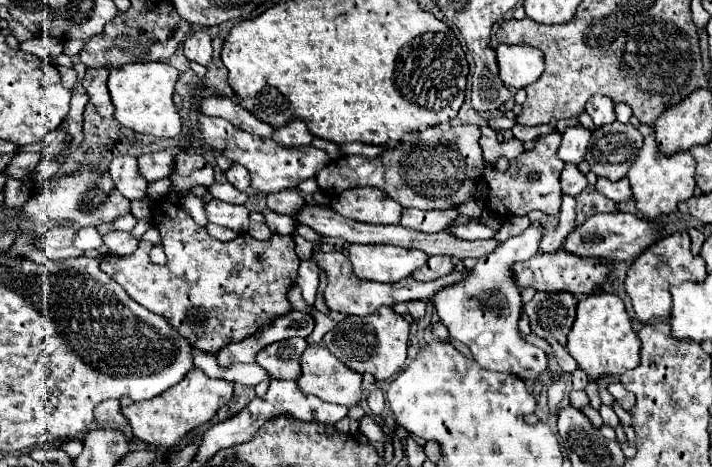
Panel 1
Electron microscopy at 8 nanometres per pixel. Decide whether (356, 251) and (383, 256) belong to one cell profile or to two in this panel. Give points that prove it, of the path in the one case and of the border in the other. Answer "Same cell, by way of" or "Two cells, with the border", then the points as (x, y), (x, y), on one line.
Same cell, by way of (370, 260)

